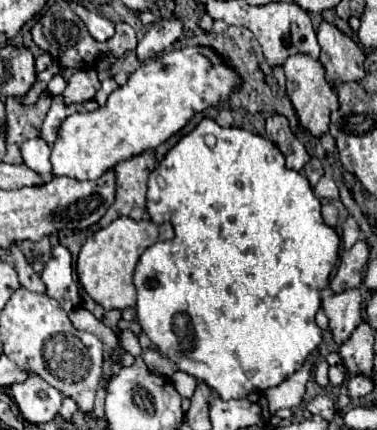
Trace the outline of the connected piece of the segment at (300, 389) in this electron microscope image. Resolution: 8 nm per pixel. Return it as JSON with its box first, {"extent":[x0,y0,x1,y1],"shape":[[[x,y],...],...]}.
{"extent":[265,351,319,411],"shape":[[[319,351],[315,353],[315,357],[311,357],[301,371],[295,371],[291,377],[287,377],[281,385],[273,387],[273,389],[267,389],[265,395],[267,395],[267,403],[269,403],[269,409],[271,411],[277,411],[277,409],[283,409],[283,407],[295,407],[301,403],[303,399],[303,393],[305,393],[305,385],[311,377],[311,371],[313,371],[313,365],[315,361],[319,359]]]}

